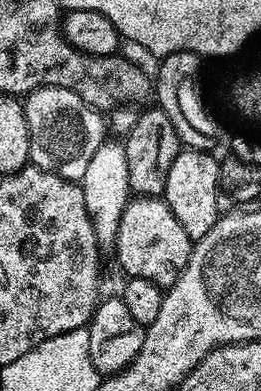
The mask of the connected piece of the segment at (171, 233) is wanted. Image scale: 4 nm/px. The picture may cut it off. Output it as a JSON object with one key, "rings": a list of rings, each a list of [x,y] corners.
{"rings":[[[146,195],[128,200],[113,246],[115,257],[127,277],[149,279],[157,286],[169,287],[189,263],[192,248],[192,237],[185,235],[185,227],[177,223],[177,215],[173,215],[166,200]]]}

